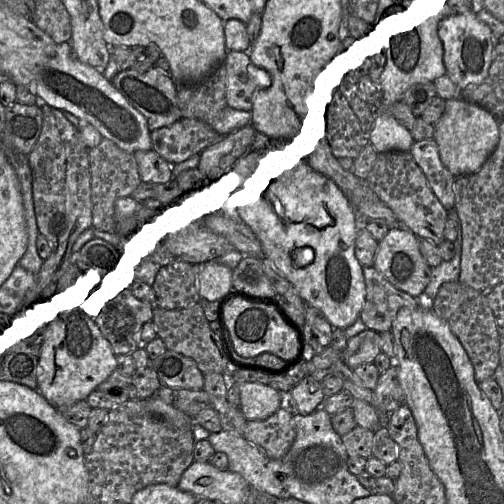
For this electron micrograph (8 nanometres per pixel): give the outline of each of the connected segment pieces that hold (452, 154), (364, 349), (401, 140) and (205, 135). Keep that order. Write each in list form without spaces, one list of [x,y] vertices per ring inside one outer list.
[[[460,97],[446,100],[444,113],[434,124],[433,134],[442,164],[455,178],[476,173],[499,142],[498,127],[497,117],[487,109]]]
[[[367,328],[347,340],[342,351],[342,360],[351,369],[365,363],[373,363],[381,352],[380,345],[380,333]]]
[[[376,111],[367,138],[377,153],[389,150],[409,151],[414,142],[410,130],[387,113]]]
[[[181,119],[151,132],[152,149],[171,166],[200,154],[227,135],[220,135],[205,121]]]

